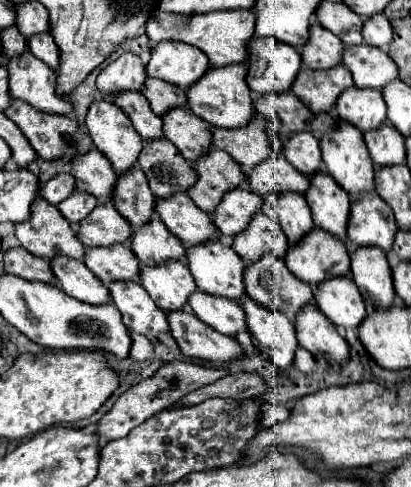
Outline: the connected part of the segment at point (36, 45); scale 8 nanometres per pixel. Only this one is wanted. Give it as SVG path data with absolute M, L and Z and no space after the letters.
M40 34L36 38L30 38L28 46L30 46L30 52L36 58L46 62L52 70L58 70L58 66L60 66L60 48L56 46L56 42L50 34Z

